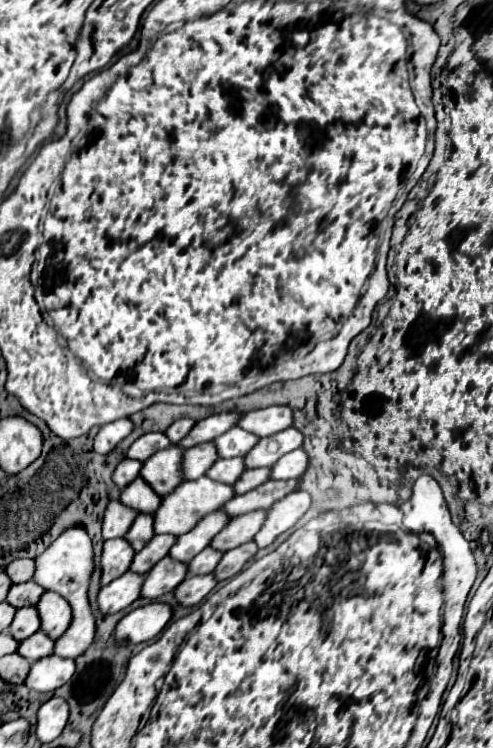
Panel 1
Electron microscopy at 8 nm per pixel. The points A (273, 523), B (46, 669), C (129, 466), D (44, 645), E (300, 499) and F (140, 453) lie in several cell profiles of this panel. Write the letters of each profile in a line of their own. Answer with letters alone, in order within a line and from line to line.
A E
B
C
D
F

